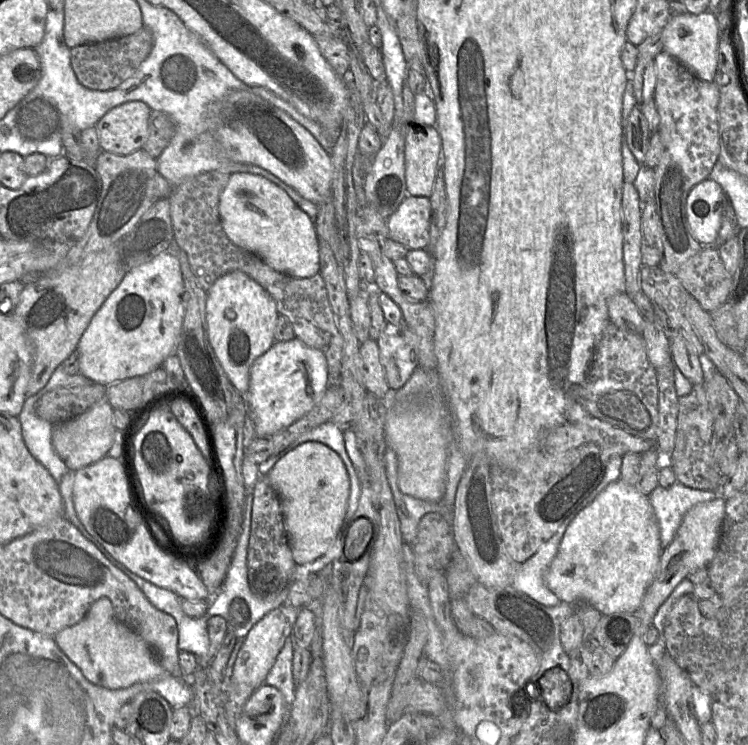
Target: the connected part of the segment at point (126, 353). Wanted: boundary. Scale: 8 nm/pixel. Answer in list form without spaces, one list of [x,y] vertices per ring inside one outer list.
[[[169,251],[127,272],[93,316],[77,350],[79,372],[104,385],[143,377],[174,353],[181,333],[185,306],[180,261]]]

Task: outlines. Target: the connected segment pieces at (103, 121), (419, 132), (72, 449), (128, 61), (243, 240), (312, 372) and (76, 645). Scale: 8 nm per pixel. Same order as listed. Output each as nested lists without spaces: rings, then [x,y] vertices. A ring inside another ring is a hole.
[[[139,100],[109,110],[95,125],[101,150],[128,155],[143,148],[151,114],[151,108]]]
[[[410,126],[405,136],[405,165],[407,195],[430,199],[438,170],[442,166],[441,137],[437,128]]]
[[[105,399],[84,413],[54,425],[52,445],[70,471],[77,471],[108,455],[114,442],[116,427],[113,424],[114,408]]]
[[[142,27],[136,33],[97,43],[87,43],[70,48],[71,66],[77,80],[91,90],[110,90],[131,77],[148,57],[154,43],[152,32]]]
[[[253,173],[230,174],[219,201],[219,214],[227,237],[241,249],[260,257],[272,269],[296,278],[319,273],[319,245],[315,222],[285,190]]]
[[[294,338],[275,342],[250,369],[249,389],[244,395],[248,416],[244,427],[244,450],[255,438],[268,438],[304,417],[330,386],[324,353]]]
[[[108,598],[96,600],[79,623],[58,632],[54,640],[87,680],[104,688],[128,688],[137,683],[155,681],[167,674],[150,646],[117,619]]]

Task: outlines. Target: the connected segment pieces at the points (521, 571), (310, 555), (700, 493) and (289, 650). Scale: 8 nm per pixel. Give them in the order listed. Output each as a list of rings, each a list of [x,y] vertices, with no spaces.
[[[571,519],[565,520],[554,535],[529,559],[517,565],[512,588],[545,606],[555,606],[559,603],[558,597],[546,586],[544,574],[557,553],[570,521]]]
[[[305,442],[283,455],[266,478],[280,499],[295,563],[307,564],[324,555],[345,522],[348,505],[349,475],[341,457],[320,442]]]
[[[679,482],[668,488],[655,487],[649,501],[657,519],[662,548],[673,541],[683,517],[693,506],[717,497],[720,496],[716,491],[693,489]]]
[[[287,639],[264,681],[264,683],[277,688],[282,693],[288,708],[285,721],[289,718],[289,710],[295,699],[296,685],[292,669],[294,644],[294,640]]]

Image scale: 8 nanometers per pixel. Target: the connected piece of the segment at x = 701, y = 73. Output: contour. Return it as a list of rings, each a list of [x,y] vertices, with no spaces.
[[[689,12],[671,16],[662,29],[663,50],[693,72],[701,80],[715,79],[718,60],[718,23],[714,12],[699,15]]]

